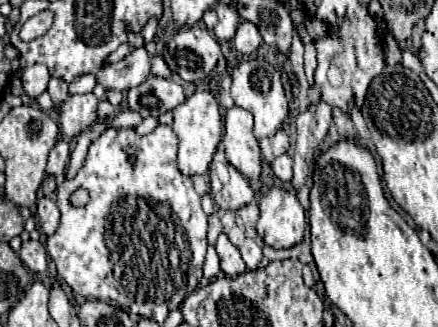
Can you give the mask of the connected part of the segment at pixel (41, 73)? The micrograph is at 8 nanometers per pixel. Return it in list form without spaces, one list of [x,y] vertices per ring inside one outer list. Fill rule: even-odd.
[[[32,65],[32,67],[24,69],[24,73],[22,73],[24,91],[30,97],[38,97],[40,93],[46,91],[48,79],[50,79],[50,73],[48,73],[48,69],[44,65]]]

